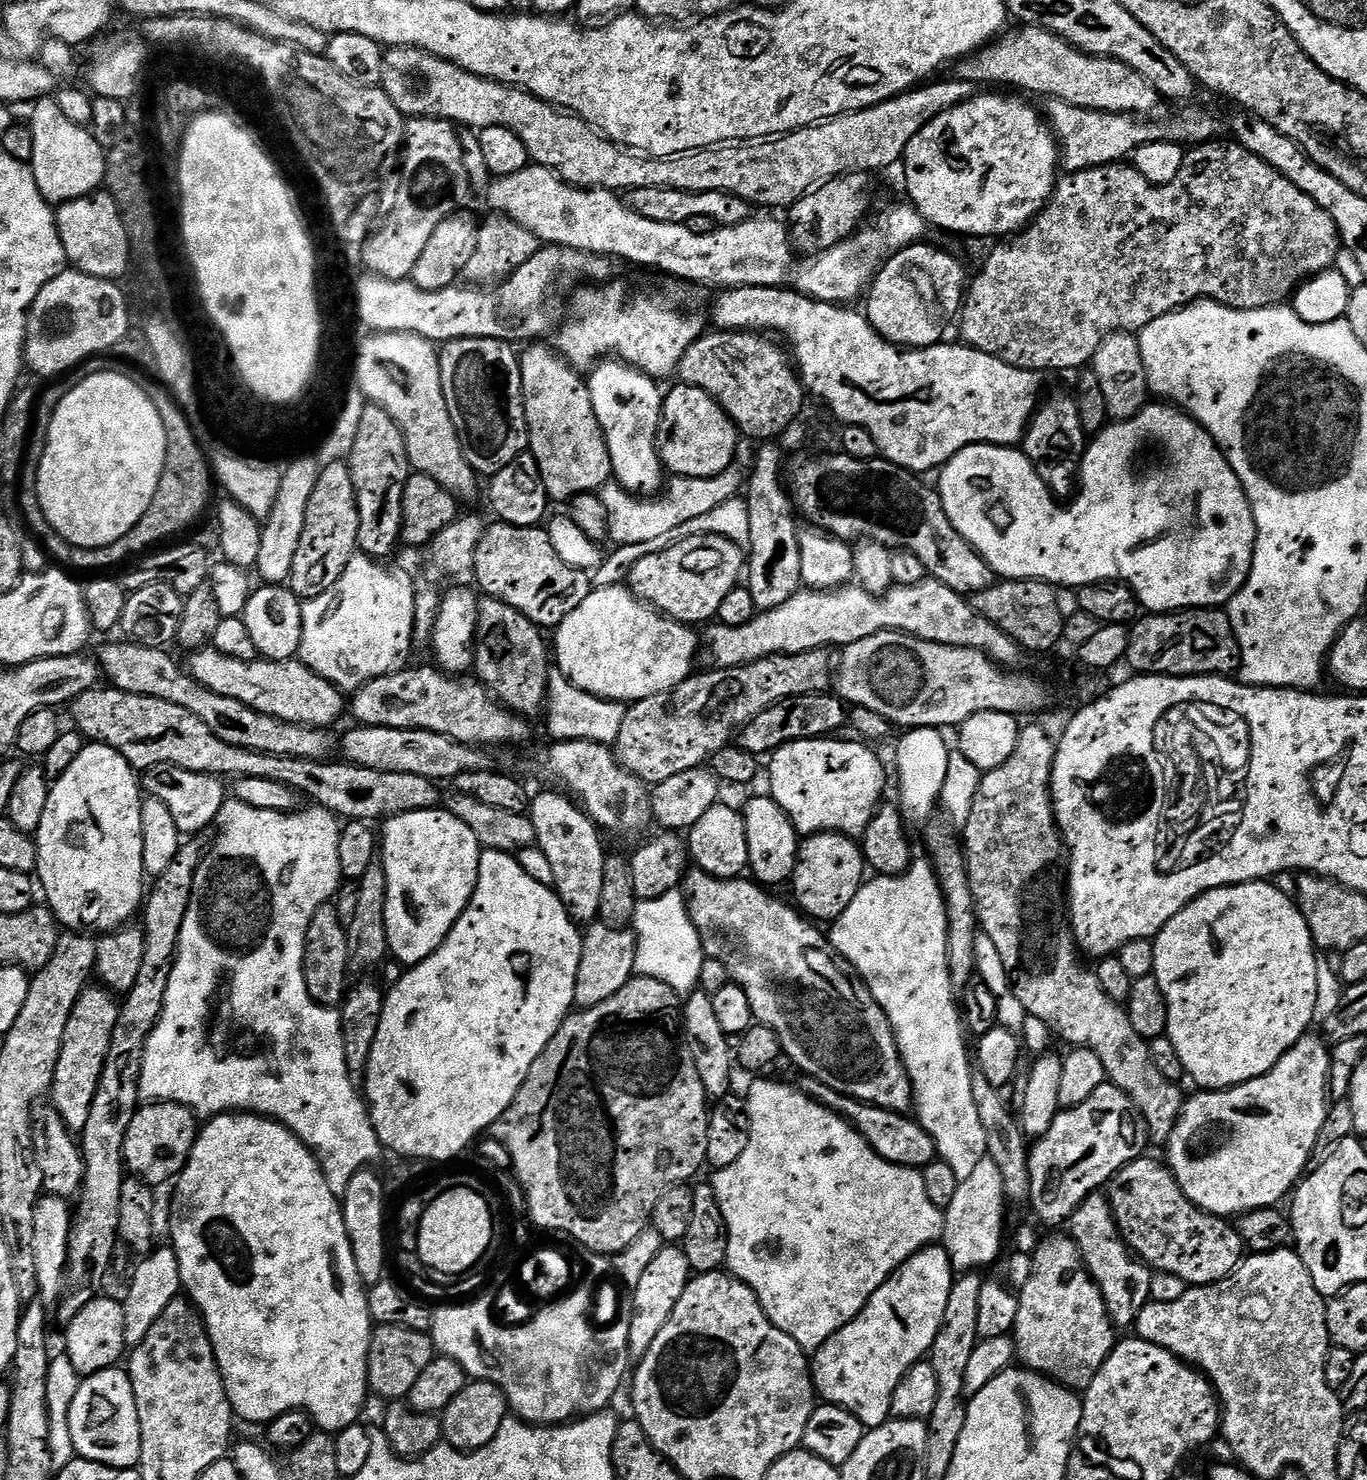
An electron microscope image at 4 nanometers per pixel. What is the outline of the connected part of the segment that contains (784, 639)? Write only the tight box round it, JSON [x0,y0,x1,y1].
[702,578,1022,669]

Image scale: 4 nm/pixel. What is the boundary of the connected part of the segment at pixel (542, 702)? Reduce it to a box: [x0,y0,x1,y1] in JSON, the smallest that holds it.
[474,599,550,718]

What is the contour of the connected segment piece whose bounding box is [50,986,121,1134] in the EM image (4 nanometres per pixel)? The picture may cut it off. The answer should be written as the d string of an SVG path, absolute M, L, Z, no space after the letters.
M89 986L78 998L70 1014L70 1022L66 1022L66 1034L62 1038L62 1050L52 1079L50 1104L73 1134L83 1133L90 1118L100 1079L104 1077L106 1058L110 1054L110 1038L114 1038L114 1026L118 1026L120 1006L121 1001L107 988Z

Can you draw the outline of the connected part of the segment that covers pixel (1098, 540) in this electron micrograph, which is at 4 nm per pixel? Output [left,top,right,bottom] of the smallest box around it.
[938,402,1256,614]

